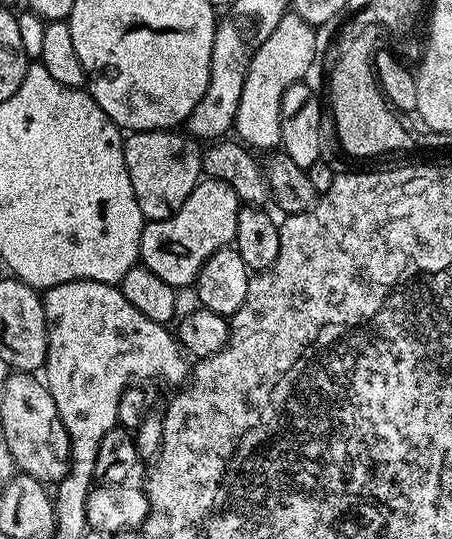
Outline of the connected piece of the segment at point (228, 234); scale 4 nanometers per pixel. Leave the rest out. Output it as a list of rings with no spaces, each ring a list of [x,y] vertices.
[[[199,179],[192,194],[188,194],[184,206],[180,206],[180,210],[176,210],[176,214],[172,214],[166,220],[151,220],[143,227],[141,263],[148,270],[152,270],[152,274],[160,274],[160,278],[164,278],[164,282],[175,286],[193,285],[198,271],[204,266],[206,259],[216,250],[233,245],[239,207],[238,195],[234,193],[230,184],[225,184],[223,180]]]

